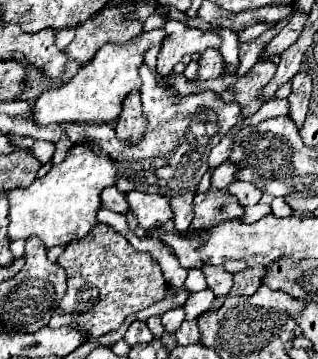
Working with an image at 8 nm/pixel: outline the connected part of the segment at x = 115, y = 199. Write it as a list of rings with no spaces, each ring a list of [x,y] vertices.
[[[110,186],[102,192],[102,206],[112,210],[112,212],[118,212],[118,214],[126,214],[128,206],[126,206],[126,194],[120,192],[116,186]]]

